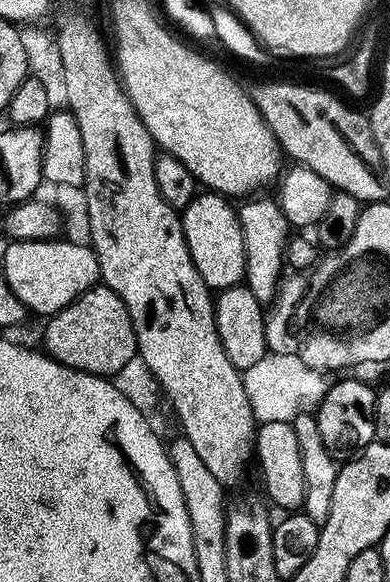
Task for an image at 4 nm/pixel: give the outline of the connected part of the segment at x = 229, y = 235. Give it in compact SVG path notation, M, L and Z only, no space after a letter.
M199 193L181 211L183 232L185 233L187 248L193 257L193 265L197 269L197 273L201 273L201 277L207 283L208 288L211 289L222 289L242 284L247 274L247 249L243 240L243 230L239 224L238 210L233 206L233 203L231 207L231 203L230 198L218 193Z

